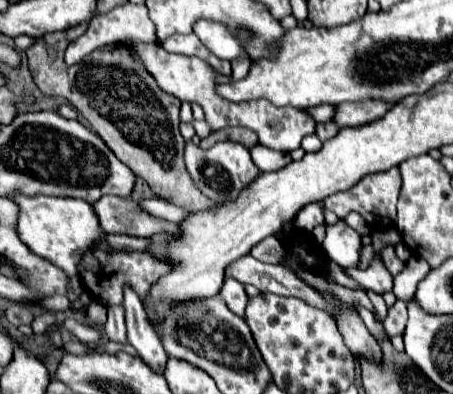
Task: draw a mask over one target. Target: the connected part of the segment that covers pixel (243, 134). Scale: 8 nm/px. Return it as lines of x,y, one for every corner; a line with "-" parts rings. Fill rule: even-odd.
227,127
227,129
219,129
219,131
213,131
209,137
205,137
201,141
203,149
209,149
211,145
215,145
217,141
225,141
225,139
231,139
231,141
237,141
241,145
245,145
247,149
259,145
259,139
257,139
257,133
247,129
247,127

